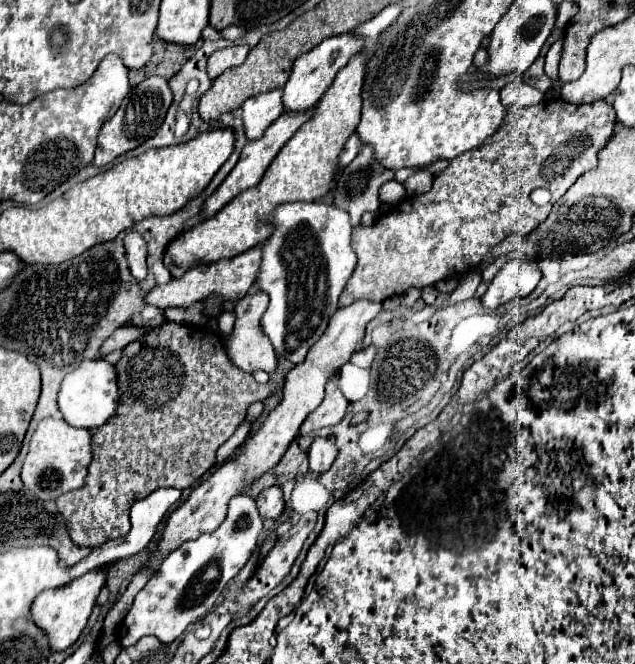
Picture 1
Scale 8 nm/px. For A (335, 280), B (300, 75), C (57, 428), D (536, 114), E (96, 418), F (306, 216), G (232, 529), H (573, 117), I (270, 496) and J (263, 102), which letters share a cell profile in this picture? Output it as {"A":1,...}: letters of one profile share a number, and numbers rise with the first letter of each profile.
{"A":1,"B":2,"C":3,"D":4,"E":5,"F":1,"G":6,"H":4,"I":7,"J":8}

